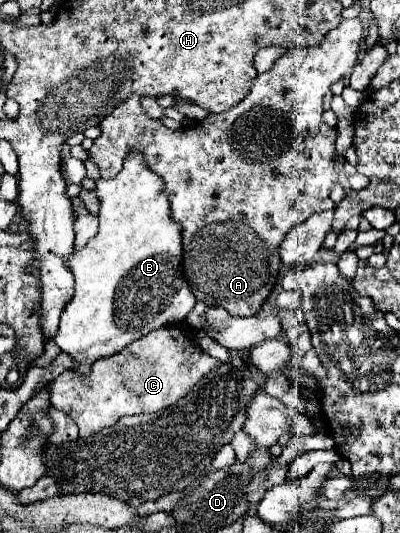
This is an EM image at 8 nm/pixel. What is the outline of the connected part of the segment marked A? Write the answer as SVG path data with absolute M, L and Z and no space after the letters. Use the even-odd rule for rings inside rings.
M360 18L342 20L342 24L330 30L316 46L292 48L276 60L270 72L258 74L250 94L242 102L178 132L172 132L160 120L148 118L138 94L116 106L112 114L100 122L102 136L94 140L88 152L90 160L100 170L100 178L114 178L124 158L132 152L142 152L148 168L164 178L172 216L182 226L184 276L196 300L206 306L214 302L214 306L222 306L232 316L254 316L276 284L280 270L278 248L286 232L314 212L335 210L330 192L338 184L338 164L334 160L338 132L322 120L322 98L336 80L348 76L354 68L362 50L362 36L364 24Z

